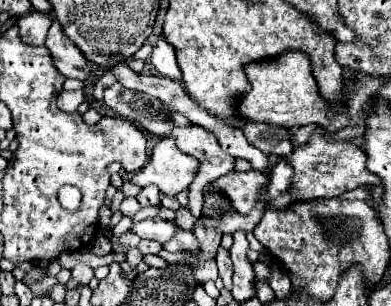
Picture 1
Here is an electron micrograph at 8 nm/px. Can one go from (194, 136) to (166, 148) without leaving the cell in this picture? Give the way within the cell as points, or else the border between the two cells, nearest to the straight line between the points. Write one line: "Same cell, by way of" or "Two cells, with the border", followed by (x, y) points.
Two cells, with the border (170, 136), (176, 139), (179, 149), (182, 149), (183, 153), (195, 156), (200, 161), (198, 175), (193, 179), (188, 190)

